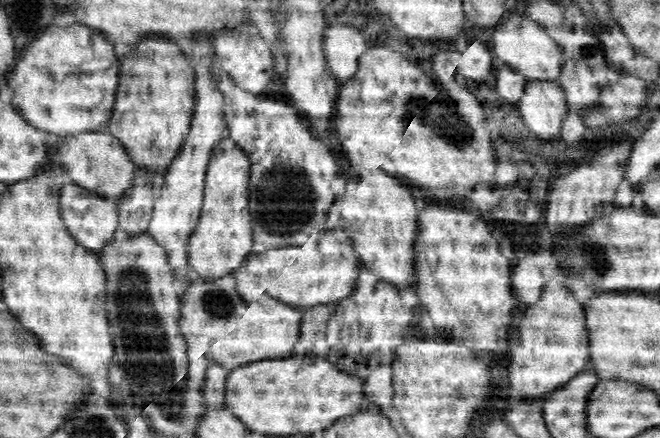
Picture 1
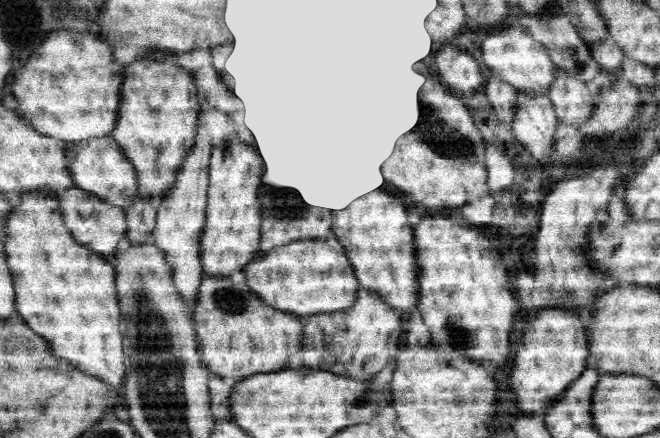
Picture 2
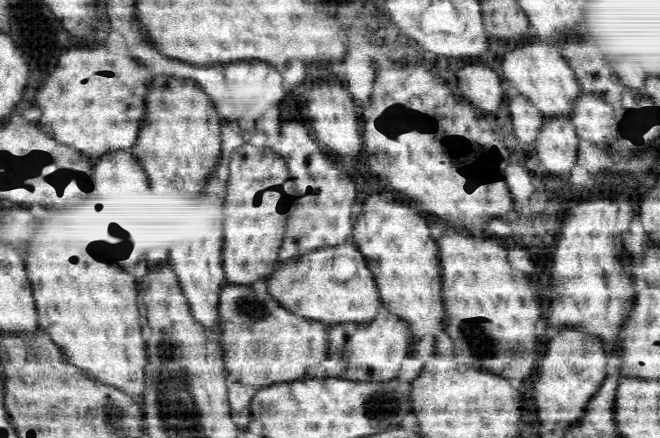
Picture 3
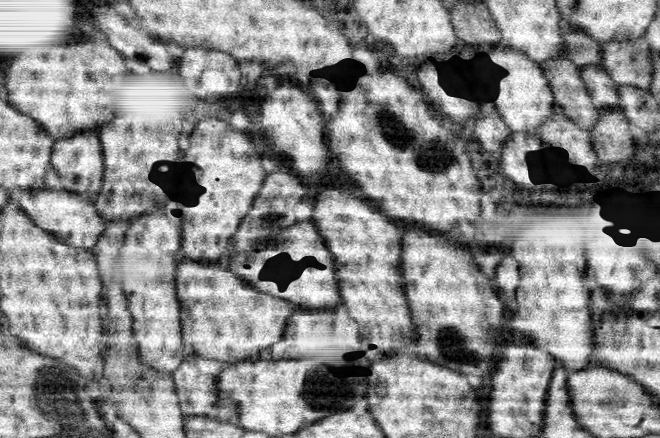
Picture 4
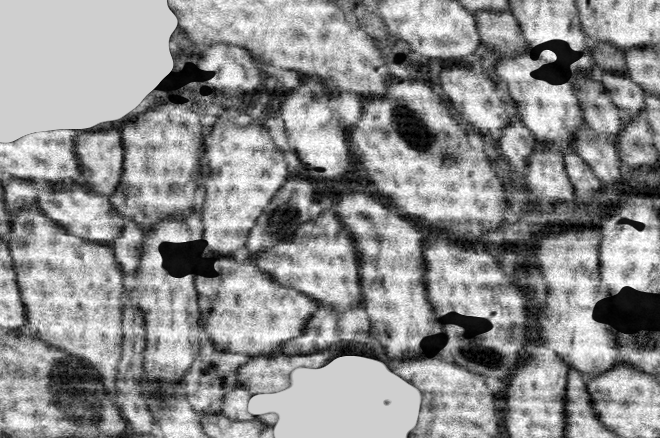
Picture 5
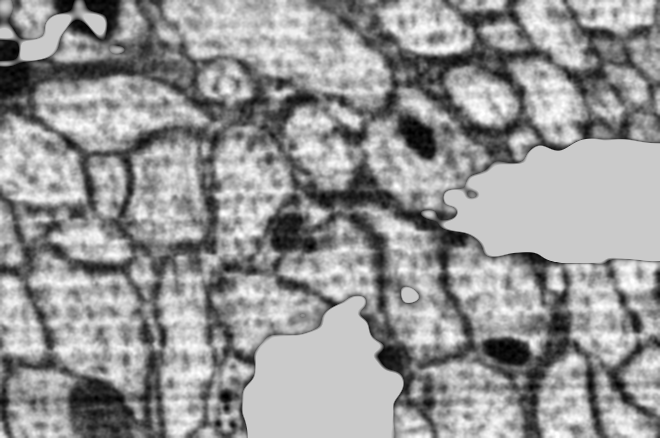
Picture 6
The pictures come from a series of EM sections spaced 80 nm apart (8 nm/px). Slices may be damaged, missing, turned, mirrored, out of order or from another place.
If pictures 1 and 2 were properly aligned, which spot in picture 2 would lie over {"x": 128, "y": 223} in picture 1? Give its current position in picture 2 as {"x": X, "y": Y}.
{"x": 131, "y": 226}

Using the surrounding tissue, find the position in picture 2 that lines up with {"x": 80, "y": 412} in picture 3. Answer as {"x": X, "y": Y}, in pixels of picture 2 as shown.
{"x": 65, "y": 401}

